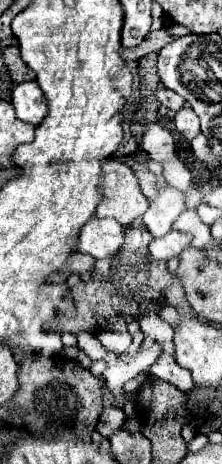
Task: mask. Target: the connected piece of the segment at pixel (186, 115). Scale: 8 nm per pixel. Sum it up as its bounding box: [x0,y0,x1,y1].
[174,108,200,140]

